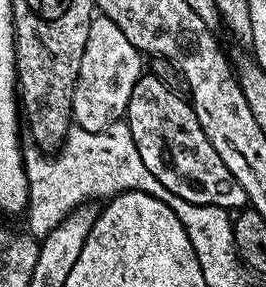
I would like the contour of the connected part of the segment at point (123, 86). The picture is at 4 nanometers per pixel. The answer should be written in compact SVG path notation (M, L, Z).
M105 16L95 17L88 28L88 44L84 44L84 57L80 60L80 72L76 80L76 88L72 96L73 123L84 132L100 132L108 128L119 116L125 115L128 100L132 100L132 88L136 88L136 80L144 73L144 58L124 36L117 24Z

